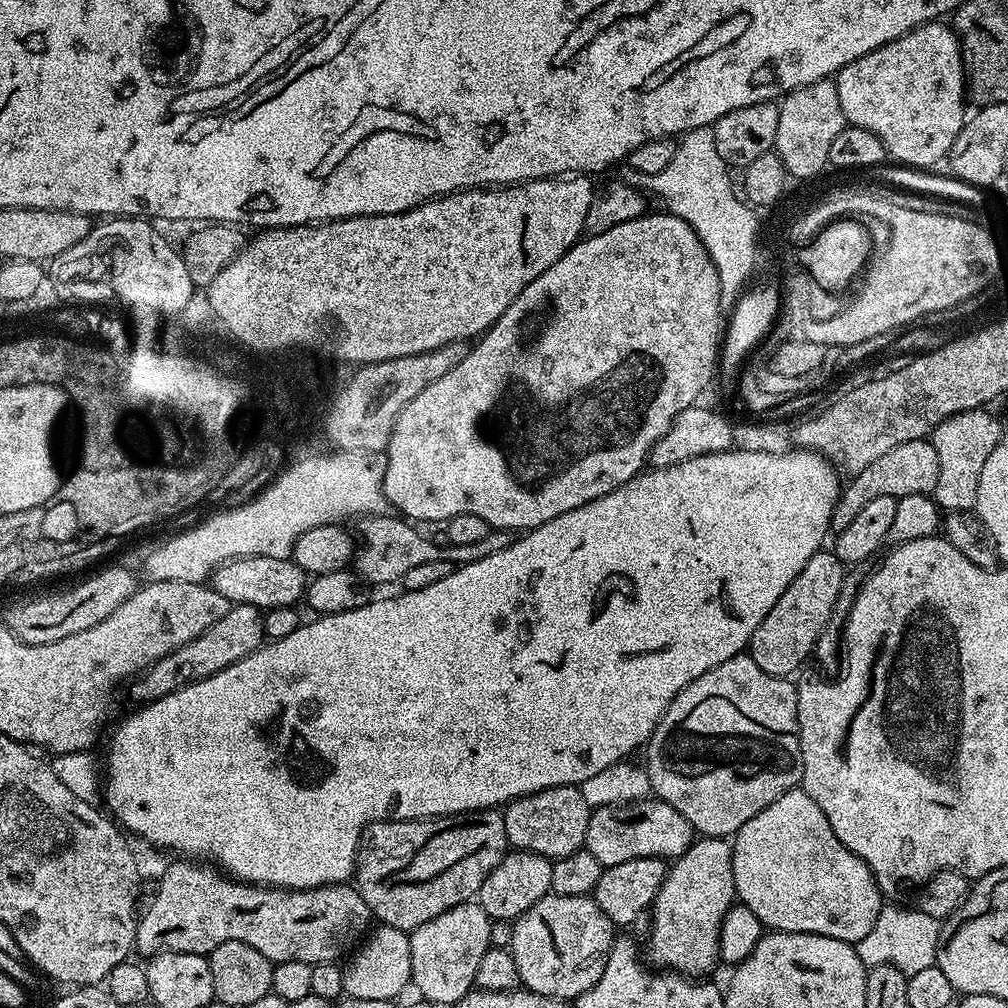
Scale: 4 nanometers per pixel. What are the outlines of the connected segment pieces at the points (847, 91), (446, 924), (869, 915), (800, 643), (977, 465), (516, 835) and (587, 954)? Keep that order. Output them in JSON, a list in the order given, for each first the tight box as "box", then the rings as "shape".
[{"box":[834,22,966,170],"shape":[[[944,22],[919,24],[917,28],[911,28],[902,34],[902,38],[886,42],[886,46],[878,46],[878,50],[870,50],[870,54],[862,54],[862,58],[837,72],[834,79],[845,121],[853,128],[870,130],[897,165],[928,170],[933,167],[931,164],[939,160],[941,163],[966,121],[966,57],[959,36]]]},{"box":[410,902,490,1006],"shape":[[[479,902],[459,904],[430,922],[422,922],[410,933],[410,970],[412,971],[411,987],[420,991],[423,999],[434,1006],[448,1004],[454,1006],[466,993],[473,991],[478,961],[490,947],[490,926],[486,910]]]},{"box":[730,787,882,946],"shape":[[[803,787],[791,788],[786,794],[782,794],[782,798],[770,802],[770,806],[766,806],[766,810],[754,814],[754,818],[750,818],[750,822],[746,822],[746,826],[739,828],[735,836],[731,837],[730,843],[732,845],[732,861],[734,862],[736,900],[743,907],[748,908],[750,914],[758,917],[765,929],[773,932],[805,932],[826,938],[838,938],[850,946],[865,938],[866,934],[869,934],[873,929],[882,905],[882,893],[876,884],[876,879],[872,877],[872,872],[866,866],[866,862],[862,858],[858,858],[858,854],[854,854],[846,846],[842,846],[842,842],[838,842],[838,834],[834,834],[834,830],[830,830],[830,822],[826,822],[826,814],[822,814],[818,802],[814,802],[814,798],[810,798],[810,794],[806,794]]]},{"box":[747,550,846,678],"shape":[[[821,550],[816,552],[810,562],[786,586],[782,598],[770,606],[770,614],[758,622],[758,630],[754,630],[752,640],[747,646],[747,651],[766,670],[766,674],[774,674],[785,678],[791,677],[791,672],[799,673],[804,659],[813,655],[820,635],[825,628],[829,627],[833,619],[836,599],[840,596],[840,588],[844,584],[846,566],[842,563],[832,550]]]},{"box":[931,407,1002,513],"shape":[[[987,407],[962,410],[932,431],[931,441],[938,453],[938,486],[934,499],[945,513],[970,512],[975,509],[978,498],[978,482],[982,482],[982,469],[994,446],[998,446],[1002,425],[996,416],[988,413]]]},{"box":[502,784,592,861],"shape":[[[567,784],[547,788],[529,796],[519,796],[507,804],[502,815],[506,822],[506,838],[513,849],[533,852],[554,861],[566,858],[566,854],[574,854],[584,847],[592,808],[582,798],[577,785]]]},{"box":[510,894,614,1002],"shape":[[[549,894],[515,920],[510,951],[527,991],[572,1002],[602,978],[613,939],[614,925],[591,896]]]}]

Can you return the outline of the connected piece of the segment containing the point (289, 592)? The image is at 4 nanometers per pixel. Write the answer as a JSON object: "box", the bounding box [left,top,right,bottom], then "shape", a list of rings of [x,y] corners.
{"box":[210,554,309,610],"shape":[[[279,554],[271,556],[243,556],[237,560],[229,560],[226,564],[221,564],[210,577],[210,587],[218,594],[222,594],[222,598],[226,598],[232,604],[249,604],[261,610],[269,608],[290,608],[305,599],[306,589],[309,577],[294,563],[291,558],[284,560]]]}

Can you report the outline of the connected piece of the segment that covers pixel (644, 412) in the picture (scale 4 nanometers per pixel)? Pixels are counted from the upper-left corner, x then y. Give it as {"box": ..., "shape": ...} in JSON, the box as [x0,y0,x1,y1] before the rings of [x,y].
{"box":[384,210,722,534],"shape":[[[663,210],[651,212],[649,211],[643,216],[634,218],[630,222],[622,222],[622,226],[614,226],[602,234],[585,235],[577,240],[572,245],[571,250],[566,254],[562,254],[562,258],[558,258],[558,262],[554,262],[554,266],[550,266],[550,270],[538,274],[538,278],[534,278],[534,282],[530,282],[530,286],[526,286],[526,290],[522,290],[522,294],[518,294],[518,298],[514,298],[514,302],[510,302],[507,310],[492,323],[491,328],[487,332],[483,333],[469,347],[466,358],[462,358],[462,362],[458,362],[458,366],[454,366],[454,370],[450,370],[450,374],[438,378],[438,382],[430,382],[430,386],[426,386],[426,390],[422,390],[422,394],[418,394],[418,398],[414,398],[414,402],[410,402],[405,406],[400,417],[396,419],[396,425],[386,449],[388,461],[386,462],[386,474],[384,475],[384,493],[388,503],[401,517],[424,525],[436,524],[439,520],[440,523],[447,522],[458,514],[474,514],[478,518],[482,518],[482,522],[486,522],[489,529],[520,534],[529,528],[537,528],[546,522],[550,522],[550,518],[558,518],[558,514],[566,514],[566,510],[578,510],[578,506],[586,506],[586,502],[594,502],[594,498],[602,498],[602,494],[610,494],[610,490],[618,490],[618,486],[630,482],[635,476],[639,476],[641,472],[645,471],[648,464],[648,456],[652,453],[652,448],[658,442],[658,438],[662,438],[662,434],[666,434],[666,430],[670,430],[674,418],[678,414],[682,414],[682,410],[693,407],[699,401],[696,399],[707,390],[712,376],[714,380],[714,377],[717,375],[717,363],[722,339],[720,279],[718,278],[716,267],[706,250],[706,246],[702,246],[698,234],[694,234],[692,227],[686,222],[682,222],[682,218],[672,216]]]}

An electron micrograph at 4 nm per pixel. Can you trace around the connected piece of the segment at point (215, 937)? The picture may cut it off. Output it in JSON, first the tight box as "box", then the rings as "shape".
{"box":[134,862,369,964],"shape":[[[200,862],[176,863],[180,864],[165,870],[152,896],[152,905],[145,912],[143,909],[136,921],[134,948],[144,958],[162,950],[208,956],[222,942],[246,942],[246,946],[254,946],[273,964],[331,964],[369,931],[368,907],[351,883],[289,890],[245,884]]]}

